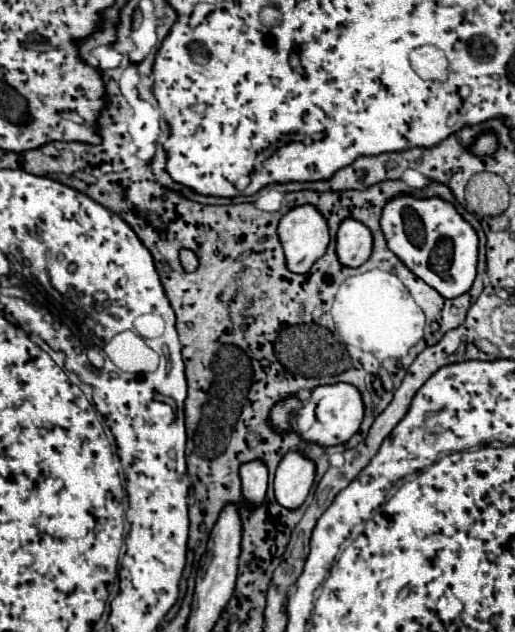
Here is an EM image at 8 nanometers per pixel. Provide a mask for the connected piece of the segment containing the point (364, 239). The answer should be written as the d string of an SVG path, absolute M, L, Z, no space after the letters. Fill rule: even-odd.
M348 218L342 222L336 236L336 254L338 262L346 268L362 266L372 252L372 234L362 222L354 222Z

